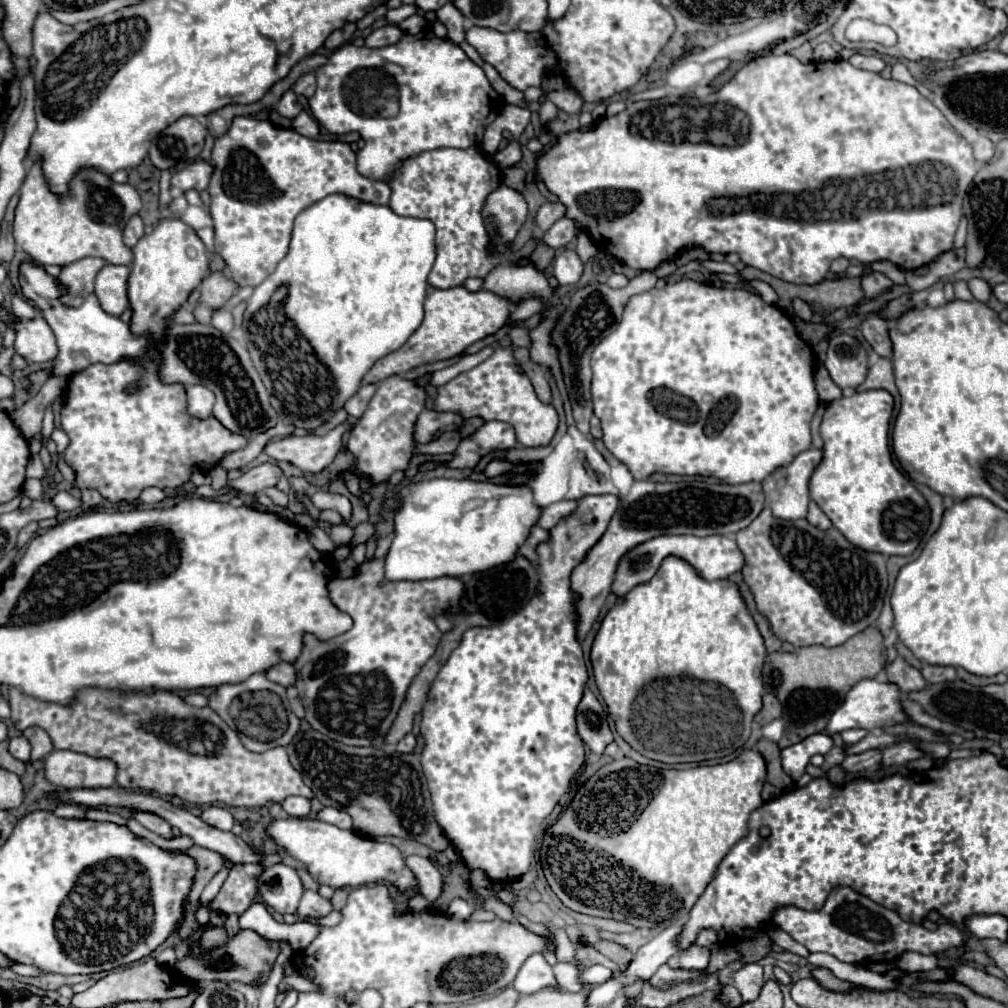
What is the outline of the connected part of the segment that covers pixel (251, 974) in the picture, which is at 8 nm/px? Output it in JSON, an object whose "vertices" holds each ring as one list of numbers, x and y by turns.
{"vertices":[[240,930,240,934,232,936,224,948,216,948,206,956,192,958,186,956,184,960,178,960,174,968,186,976,186,978,196,978,198,982,208,982,208,980,226,980,226,982,242,982,250,984,254,988,262,988,268,982,268,976,276,964,276,958,280,954,280,942,270,942,256,934,254,930]]}

